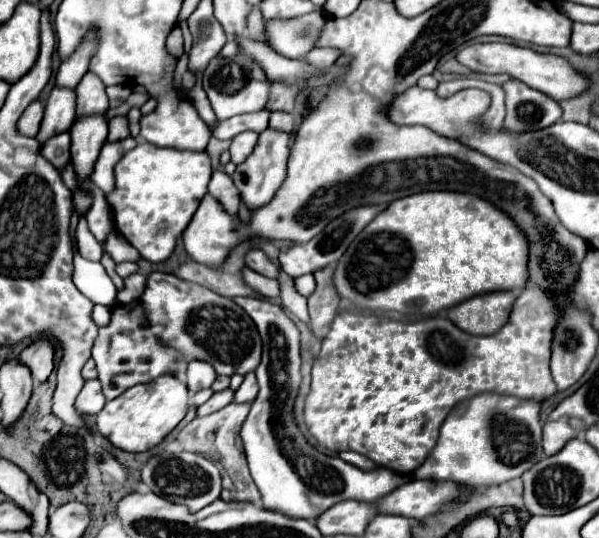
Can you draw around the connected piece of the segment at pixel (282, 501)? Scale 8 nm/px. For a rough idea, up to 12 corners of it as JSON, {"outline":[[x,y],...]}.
{"outline":[[233,300],[263,340],[241,430],[261,506],[315,520],[411,476],[361,470],[307,442],[293,416],[297,326]]}

